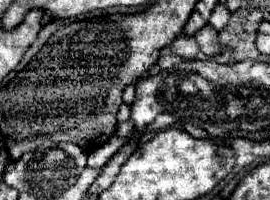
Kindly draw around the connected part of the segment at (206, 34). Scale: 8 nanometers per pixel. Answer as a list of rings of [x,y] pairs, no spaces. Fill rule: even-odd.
[[[205,25],[197,35],[195,35],[195,41],[199,43],[199,49],[205,53],[205,55],[221,55],[227,47],[219,43],[219,37],[215,33],[215,29],[211,25]]]

